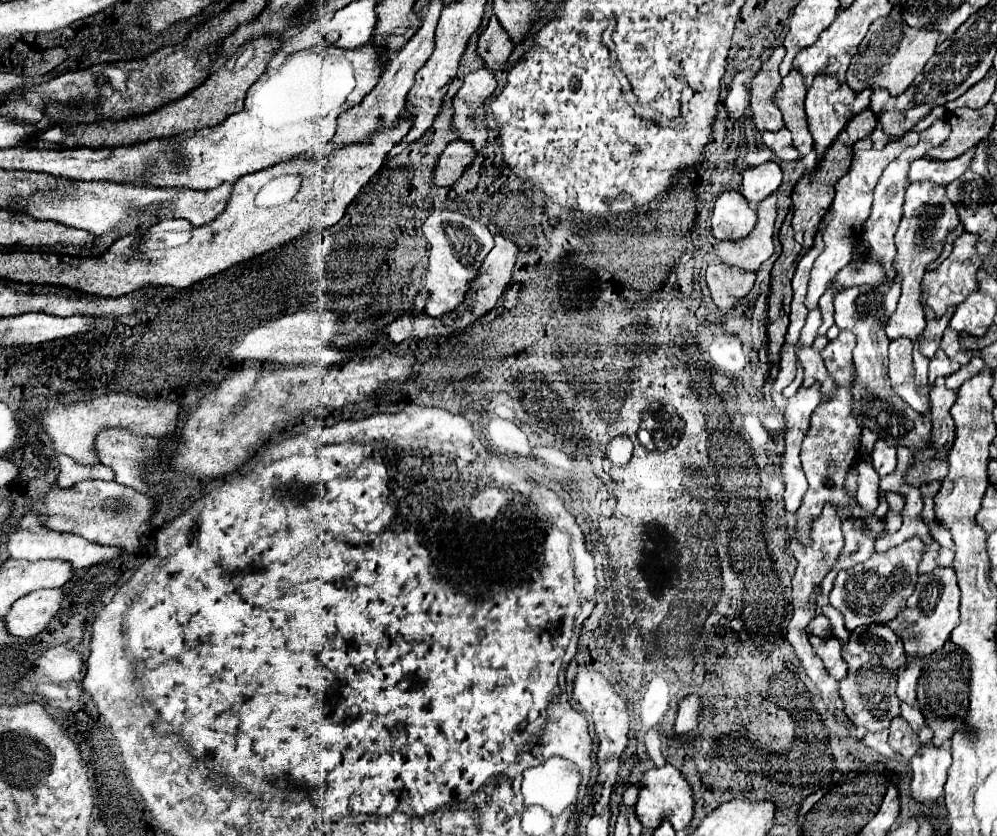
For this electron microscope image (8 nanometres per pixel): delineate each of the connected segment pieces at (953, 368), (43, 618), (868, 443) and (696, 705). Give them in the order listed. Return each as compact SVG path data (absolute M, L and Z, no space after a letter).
M938 351L934 359L930 359L930 383L934 385L938 377L948 377L950 373L956 373L958 369L960 369L960 363L948 359L944 351Z
M40 589L28 593L12 605L4 623L12 635L32 639L50 625L62 605L62 599L62 589Z
M864 427L862 429L862 437L860 442L860 450L862 453L870 455L874 449L874 443L876 443L878 439L880 439L880 437L878 437L878 433L874 433L874 431L870 431L870 429Z
M688 695L678 709L678 719L676 719L676 733L688 733L692 729L696 729L698 725L698 713L700 713L700 699L696 695Z

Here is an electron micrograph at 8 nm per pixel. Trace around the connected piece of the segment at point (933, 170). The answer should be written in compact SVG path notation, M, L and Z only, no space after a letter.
M974 149L950 161L930 161L930 159L914 161L908 177L910 181L932 181L936 185L948 185L950 181L956 181L962 173L970 169L972 159L974 159Z

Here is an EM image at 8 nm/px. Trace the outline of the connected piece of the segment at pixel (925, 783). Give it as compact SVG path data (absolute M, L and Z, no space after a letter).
M932 743L920 745L918 755L910 759L914 781L912 781L912 795L920 803L932 803L944 793L946 783L946 771L952 763L950 749L936 747Z

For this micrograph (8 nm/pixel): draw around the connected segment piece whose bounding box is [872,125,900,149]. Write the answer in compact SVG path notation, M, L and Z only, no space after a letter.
M878 125L878 127L874 129L874 133L872 133L874 149L882 149L886 143L890 143L890 141L894 141L894 139L900 139L900 137L894 137L894 135L886 135L886 133L882 131L882 125Z

